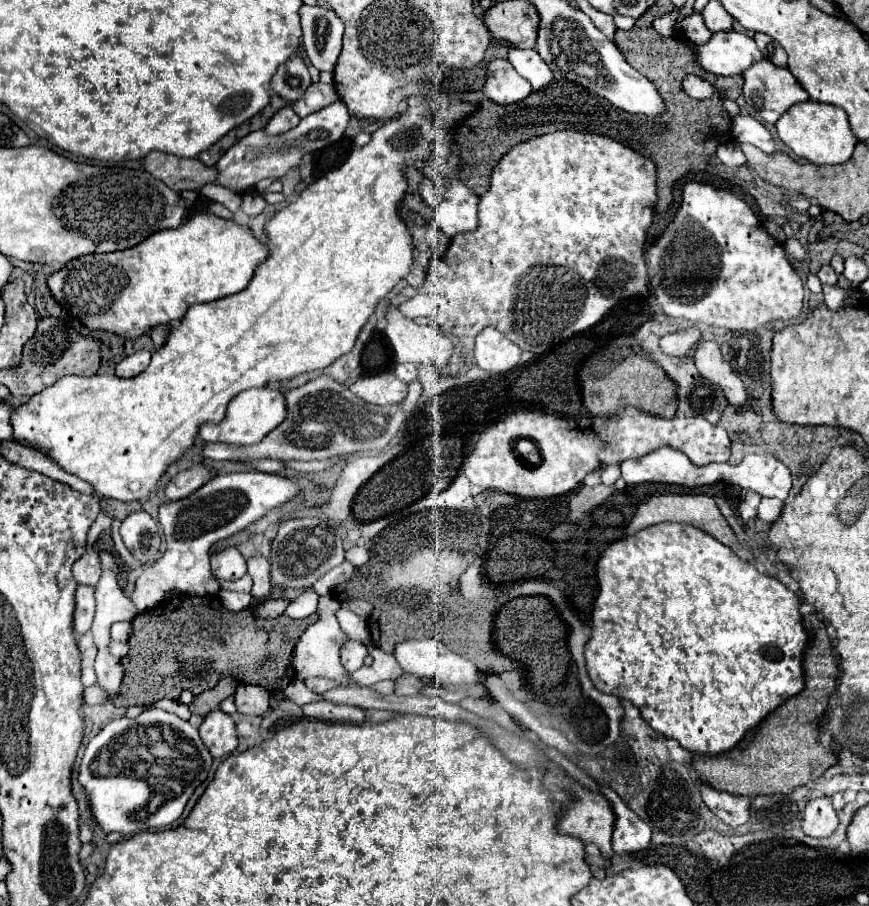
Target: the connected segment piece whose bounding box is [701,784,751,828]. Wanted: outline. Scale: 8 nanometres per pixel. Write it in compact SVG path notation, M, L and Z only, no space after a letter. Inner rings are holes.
M701 784L701 796L707 808L717 814L727 826L741 826L749 820L749 806L751 800L747 796L739 794L729 794L729 792L719 792L711 788L709 784Z

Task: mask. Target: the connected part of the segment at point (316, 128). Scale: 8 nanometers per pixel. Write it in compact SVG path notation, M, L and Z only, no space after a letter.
M335 100L327 108L305 116L297 128L293 128L281 136L267 136L263 130L251 132L251 134L243 136L237 144L233 144L221 156L221 160L217 162L217 168L219 168L217 182L233 192L243 192L243 190L255 186L263 178L283 178L287 170L301 164L305 154L321 150L323 146L337 142L343 136L349 118L351 116L347 112L347 106L341 100Z

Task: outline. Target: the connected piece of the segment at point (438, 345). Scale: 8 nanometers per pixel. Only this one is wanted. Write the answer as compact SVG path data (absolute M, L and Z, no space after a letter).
M389 304L385 318L385 336L395 352L397 362L413 362L417 366L429 362L437 370L443 370L449 364L449 358L453 354L449 336L431 326L415 324L393 304Z

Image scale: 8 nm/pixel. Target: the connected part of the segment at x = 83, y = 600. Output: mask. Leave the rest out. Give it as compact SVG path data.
M77 586L75 590L75 612L73 612L73 630L85 634L93 624L95 614L95 596L91 586Z

